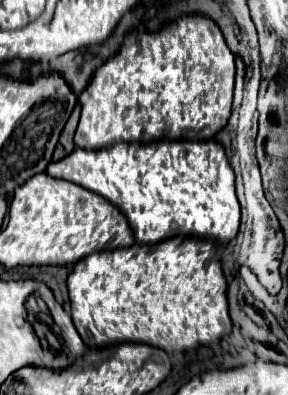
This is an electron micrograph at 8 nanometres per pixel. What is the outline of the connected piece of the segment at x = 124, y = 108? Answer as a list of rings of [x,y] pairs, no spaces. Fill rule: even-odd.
[[[185,16],[185,18],[169,24],[161,32],[133,31],[125,36],[125,42],[123,42],[121,50],[117,52],[117,56],[113,56],[109,62],[105,62],[105,66],[101,66],[101,70],[97,70],[97,74],[93,74],[93,82],[89,82],[89,86],[81,92],[81,98],[79,98],[81,120],[79,120],[79,126],[77,126],[77,132],[75,132],[75,144],[77,144],[77,148],[99,150],[99,148],[107,148],[115,142],[147,144],[147,142],[157,142],[157,140],[211,140],[229,122],[231,104],[233,104],[233,80],[235,80],[235,56],[227,48],[219,26],[211,18]]]

